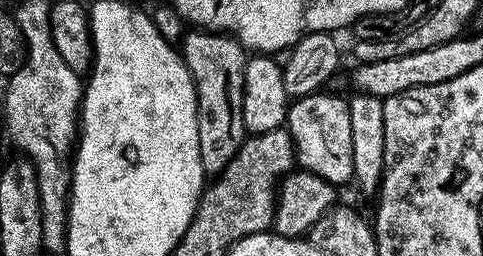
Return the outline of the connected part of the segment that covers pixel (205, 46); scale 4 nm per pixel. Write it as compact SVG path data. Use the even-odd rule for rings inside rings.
M193 28L186 33L179 43L179 54L185 59L187 68L193 77L193 87L197 93L197 123L199 124L199 156L203 160L206 175L216 176L239 152L244 144L247 131L243 124L243 72L247 51L236 38L214 32Z

